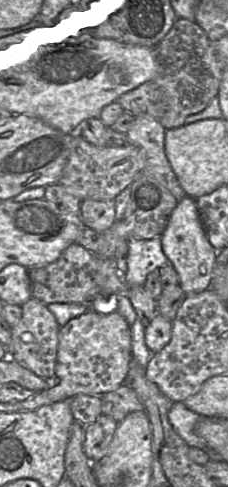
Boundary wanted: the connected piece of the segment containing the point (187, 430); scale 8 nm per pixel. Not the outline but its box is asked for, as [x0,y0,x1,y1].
[168,402,208,450]

